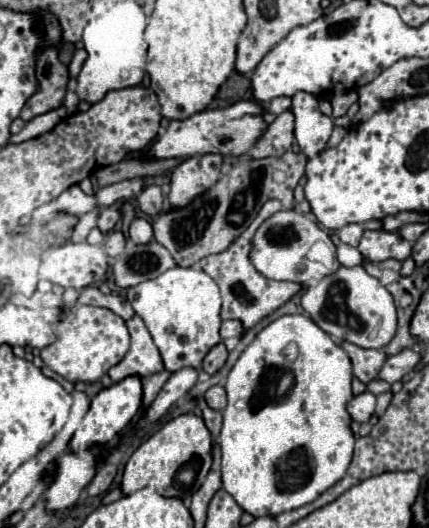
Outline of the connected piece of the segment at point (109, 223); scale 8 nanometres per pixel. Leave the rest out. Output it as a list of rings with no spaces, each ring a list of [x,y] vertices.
[[[125,198],[111,204],[109,208],[103,208],[101,214],[99,214],[99,220],[97,220],[97,226],[103,230],[103,232],[111,232],[115,228],[115,224],[119,222],[121,218],[121,206],[125,204]]]

